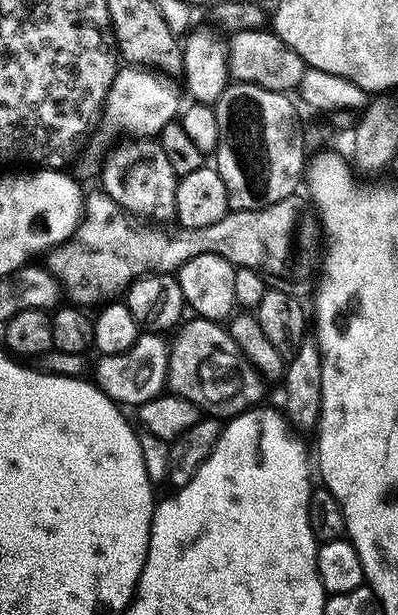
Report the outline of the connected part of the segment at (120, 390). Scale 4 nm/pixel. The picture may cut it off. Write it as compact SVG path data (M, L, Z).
M143 332L133 344L133 348L129 348L125 352L102 355L96 366L94 363L93 381L104 394L109 395L120 407L138 408L141 404L158 398L160 394L164 393L167 386L170 356L171 348L164 335Z

